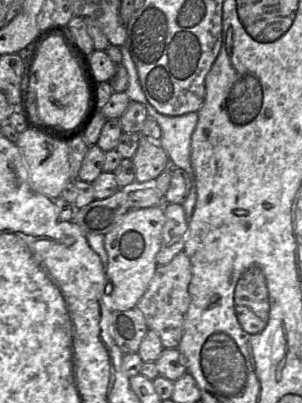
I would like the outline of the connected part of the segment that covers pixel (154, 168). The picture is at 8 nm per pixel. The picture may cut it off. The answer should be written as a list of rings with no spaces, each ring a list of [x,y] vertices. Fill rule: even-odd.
[[[149,116],[140,128],[139,145],[132,162],[138,183],[155,181],[163,171],[172,167],[161,144],[161,129]]]

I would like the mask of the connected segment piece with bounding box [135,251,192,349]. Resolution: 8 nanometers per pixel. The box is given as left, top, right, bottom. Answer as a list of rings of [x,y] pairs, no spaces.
[[[182,251],[168,264],[157,267],[147,290],[135,307],[142,312],[149,330],[153,330],[159,335],[163,349],[174,349],[179,346],[186,312],[190,305],[191,279],[191,263],[185,252]]]

